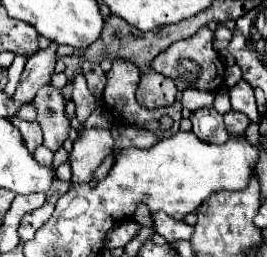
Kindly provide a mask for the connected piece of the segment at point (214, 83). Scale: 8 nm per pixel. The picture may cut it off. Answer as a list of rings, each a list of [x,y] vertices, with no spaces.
[[[202,27],[194,37],[182,39],[174,45],[170,45],[166,51],[162,51],[150,65],[154,71],[170,77],[172,81],[176,81],[178,93],[182,93],[184,89],[202,89],[202,91],[218,91],[220,85],[224,83],[224,63],[220,59],[220,55],[216,53],[216,49],[212,47],[212,39],[214,33],[208,27]]]

